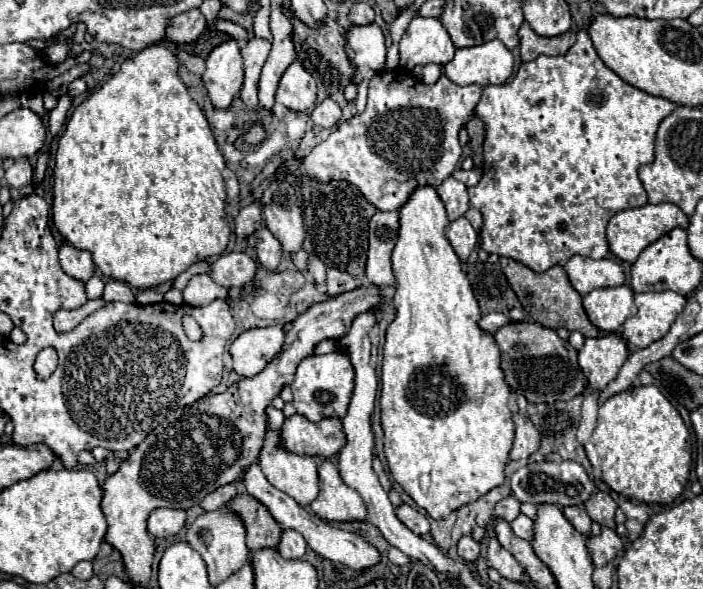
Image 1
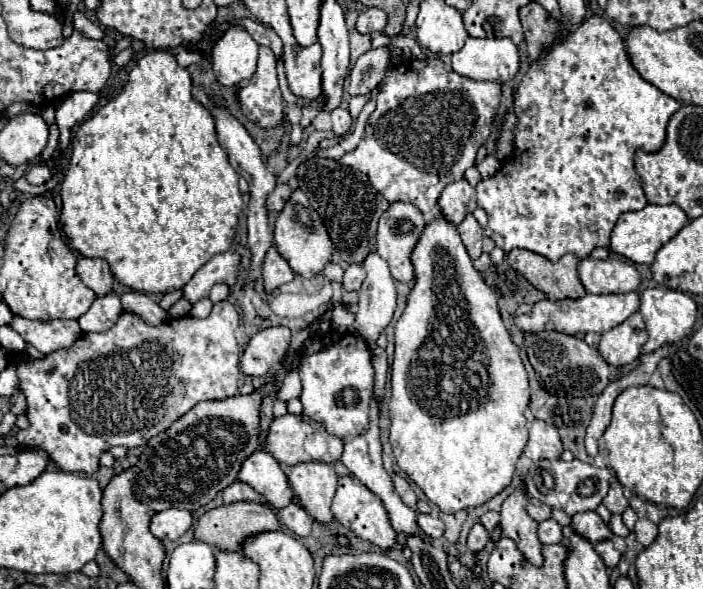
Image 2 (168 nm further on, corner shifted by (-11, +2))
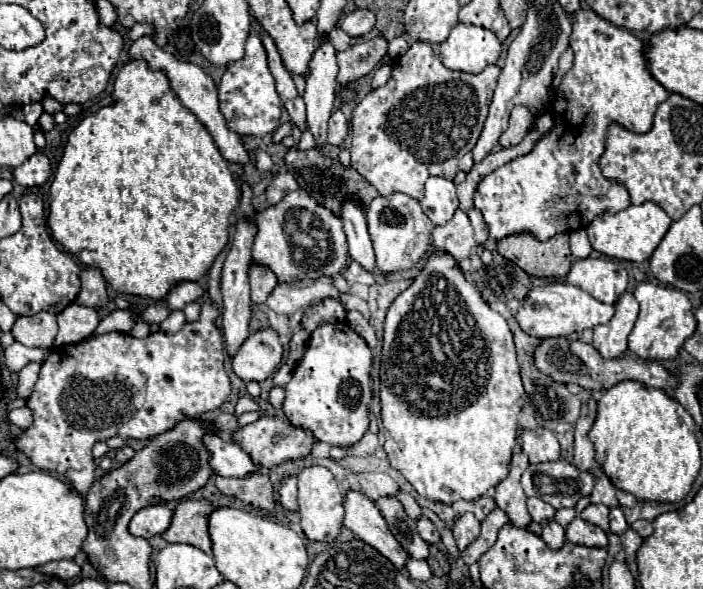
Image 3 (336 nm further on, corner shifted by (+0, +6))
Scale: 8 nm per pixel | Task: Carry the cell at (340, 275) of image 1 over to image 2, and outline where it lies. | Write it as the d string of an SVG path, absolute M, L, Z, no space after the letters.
M351 264L345 270L345 276L343 276L343 288L345 290L359 290L361 284L363 284L363 280L365 280L363 266L361 264Z

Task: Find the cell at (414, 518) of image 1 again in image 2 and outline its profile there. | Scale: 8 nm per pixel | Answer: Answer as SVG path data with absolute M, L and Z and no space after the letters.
M417 514L417 524L423 530L423 534L429 536L431 540L441 538L445 532L445 524L433 514Z

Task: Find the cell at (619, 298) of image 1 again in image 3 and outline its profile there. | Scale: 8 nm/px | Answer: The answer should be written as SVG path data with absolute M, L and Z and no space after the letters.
M546 284L532 288L526 298L520 302L516 320L524 332L536 338L550 338L550 336L568 336L572 332L582 332L586 328L596 328L598 324L606 324L614 316L614 304L604 304L592 298L582 288L572 284Z

